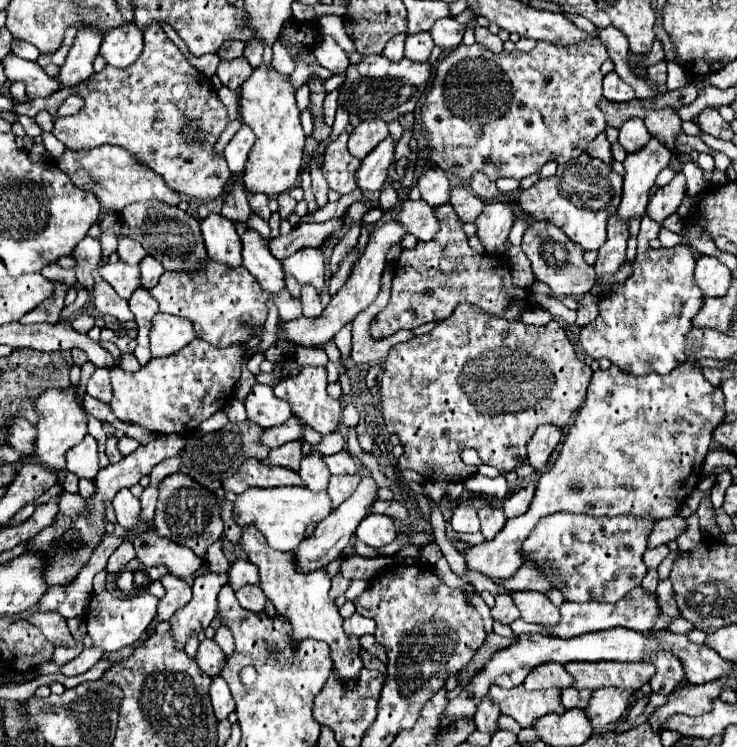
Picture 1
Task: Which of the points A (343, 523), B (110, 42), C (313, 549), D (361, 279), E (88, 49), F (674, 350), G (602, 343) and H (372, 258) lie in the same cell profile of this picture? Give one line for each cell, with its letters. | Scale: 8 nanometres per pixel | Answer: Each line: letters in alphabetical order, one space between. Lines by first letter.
A C
B
D H
E
F G

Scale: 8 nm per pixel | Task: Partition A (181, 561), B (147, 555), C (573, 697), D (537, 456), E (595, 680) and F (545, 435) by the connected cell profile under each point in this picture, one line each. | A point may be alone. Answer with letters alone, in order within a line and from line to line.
A B
C
D F
E

